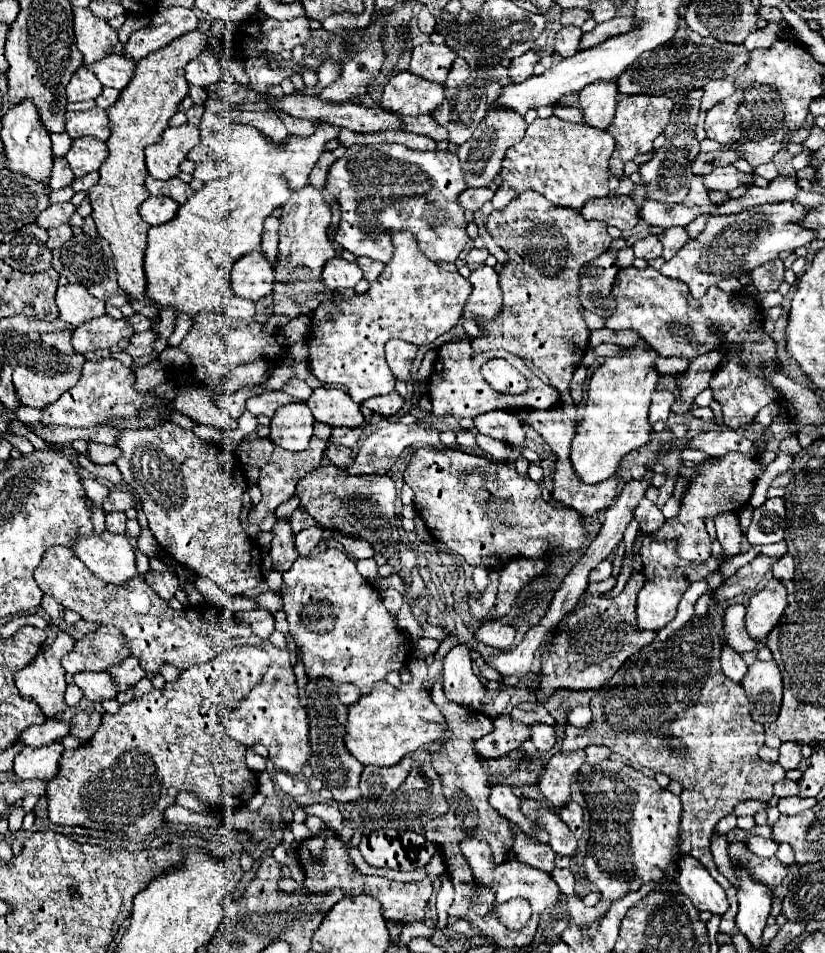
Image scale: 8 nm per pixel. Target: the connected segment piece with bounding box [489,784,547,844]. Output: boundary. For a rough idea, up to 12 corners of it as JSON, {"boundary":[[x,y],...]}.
{"boundary":[[495,784],[489,804],[527,834],[547,844],[547,832],[527,820],[507,784]]}

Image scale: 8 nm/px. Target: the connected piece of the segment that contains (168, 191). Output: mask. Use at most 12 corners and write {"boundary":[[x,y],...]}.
{"boundary":[[147,176],[151,196],[169,196],[177,204],[195,192],[179,178],[155,180]]}

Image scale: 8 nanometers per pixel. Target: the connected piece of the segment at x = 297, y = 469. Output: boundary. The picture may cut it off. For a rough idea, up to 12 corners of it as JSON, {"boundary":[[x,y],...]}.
{"boundary":[[313,436],[303,452],[275,446],[261,466],[263,494],[251,506],[247,524],[259,526],[281,502],[297,482],[321,466],[325,440]]}

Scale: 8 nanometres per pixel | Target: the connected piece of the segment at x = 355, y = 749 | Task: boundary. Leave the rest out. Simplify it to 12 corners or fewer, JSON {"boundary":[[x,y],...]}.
{"boundary":[[415,659],[349,706],[345,746],[391,766],[447,736]]}

